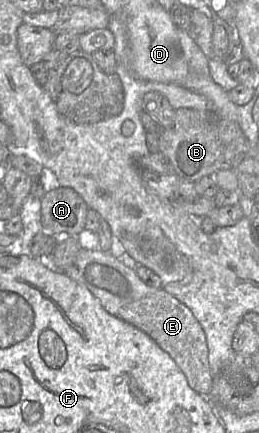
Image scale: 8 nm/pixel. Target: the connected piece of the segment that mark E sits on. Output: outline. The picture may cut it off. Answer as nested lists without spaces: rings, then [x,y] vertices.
[[[81,249],[74,262],[64,271],[71,279],[86,287],[103,308],[111,315],[128,322],[150,336],[176,362],[185,374],[190,387],[204,397],[208,397],[212,386],[212,376],[208,360],[206,335],[191,310],[170,295],[163,288],[154,288],[143,282],[134,267],[124,258],[117,258],[111,252]]]

